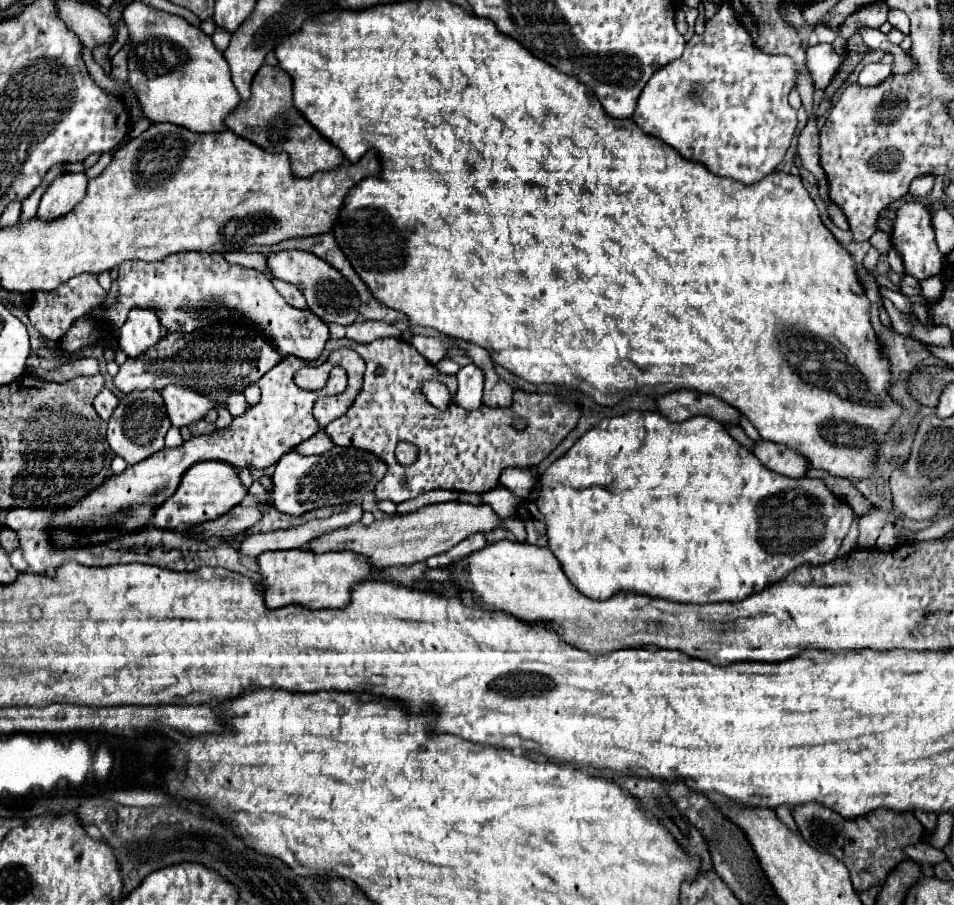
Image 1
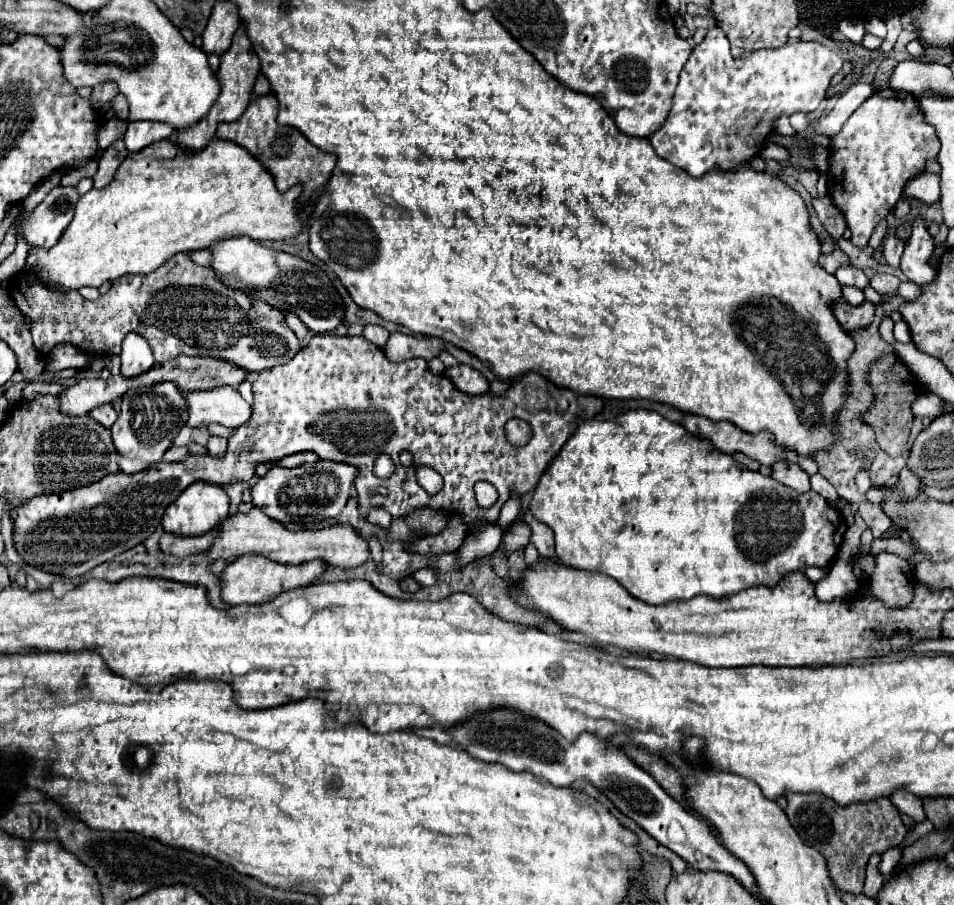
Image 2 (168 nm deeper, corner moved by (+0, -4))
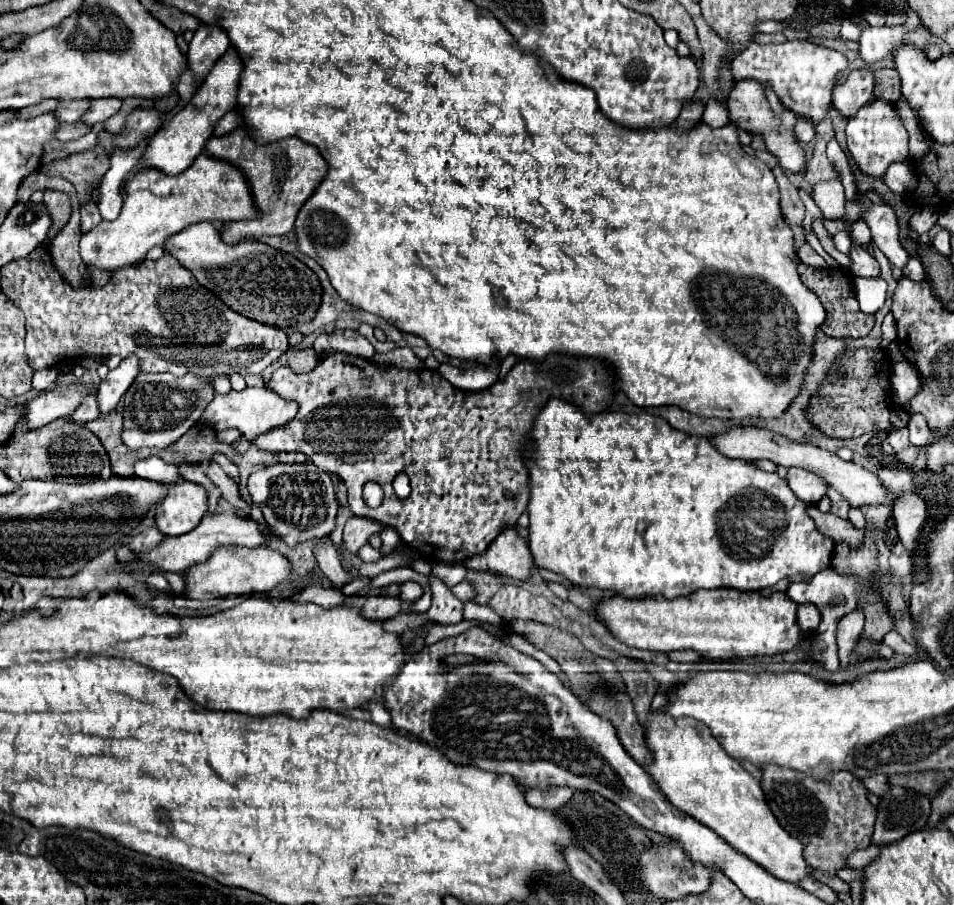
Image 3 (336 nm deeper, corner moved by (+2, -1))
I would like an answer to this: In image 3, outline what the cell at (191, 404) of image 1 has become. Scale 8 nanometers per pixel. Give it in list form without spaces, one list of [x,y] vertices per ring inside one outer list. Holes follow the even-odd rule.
[[[245,388],[241,392],[227,392],[227,394],[215,394],[213,402],[209,402],[209,408],[205,408],[205,414],[201,416],[201,422],[207,426],[213,426],[213,430],[227,430],[237,428],[241,430],[245,440],[253,440],[257,434],[269,432],[273,428],[279,428],[287,424],[297,414],[297,404],[287,402],[269,388]]]

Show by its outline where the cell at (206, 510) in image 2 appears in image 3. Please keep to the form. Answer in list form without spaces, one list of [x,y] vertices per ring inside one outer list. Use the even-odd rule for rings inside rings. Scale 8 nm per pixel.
[[[181,480],[181,482],[177,482],[177,484],[173,484],[169,488],[169,494],[161,502],[161,506],[155,508],[155,522],[157,522],[157,528],[163,534],[167,534],[167,536],[179,536],[179,534],[185,534],[185,532],[197,528],[199,522],[201,522],[201,518],[205,516],[207,508],[209,508],[209,494],[207,494],[205,486]]]

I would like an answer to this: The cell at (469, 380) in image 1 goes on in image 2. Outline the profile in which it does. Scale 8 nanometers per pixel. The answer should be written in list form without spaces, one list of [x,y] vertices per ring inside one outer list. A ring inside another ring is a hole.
[[[469,365],[447,367],[445,375],[455,383],[455,387],[469,395],[483,395],[489,391],[489,381]]]

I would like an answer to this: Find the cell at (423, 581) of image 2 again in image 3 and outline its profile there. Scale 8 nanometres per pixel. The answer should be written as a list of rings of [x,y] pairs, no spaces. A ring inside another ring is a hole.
[[[403,582],[403,584],[401,584],[401,594],[399,594],[399,598],[413,602],[413,600],[419,600],[421,596],[423,596],[423,588],[421,588],[421,586],[413,586],[413,582]]]

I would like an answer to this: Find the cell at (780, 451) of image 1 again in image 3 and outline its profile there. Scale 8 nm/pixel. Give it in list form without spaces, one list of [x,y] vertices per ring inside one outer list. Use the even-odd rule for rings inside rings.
[[[789,468],[787,482],[791,490],[797,494],[797,498],[803,498],[811,504],[817,504],[827,494],[827,482],[817,474],[811,474],[801,468]]]

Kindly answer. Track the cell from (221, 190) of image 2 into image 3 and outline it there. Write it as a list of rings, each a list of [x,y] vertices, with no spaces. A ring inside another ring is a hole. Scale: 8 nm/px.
[[[199,154],[195,162],[177,176],[167,176],[157,168],[141,168],[123,182],[123,208],[117,220],[101,220],[95,228],[81,234],[81,260],[87,268],[97,268],[103,272],[117,272],[127,266],[135,266],[145,260],[147,252],[153,246],[163,246],[165,238],[185,230],[193,222],[233,222],[233,220],[249,220],[257,218],[257,206],[253,206],[253,194],[249,194],[249,186],[245,186],[245,178],[241,178],[241,170],[229,166],[227,162],[217,162],[217,158],[209,158],[209,154]]]

